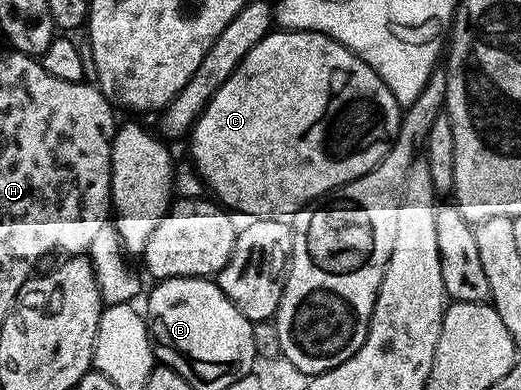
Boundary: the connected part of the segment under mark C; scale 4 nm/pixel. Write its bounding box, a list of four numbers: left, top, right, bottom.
[187,29,402,219]

